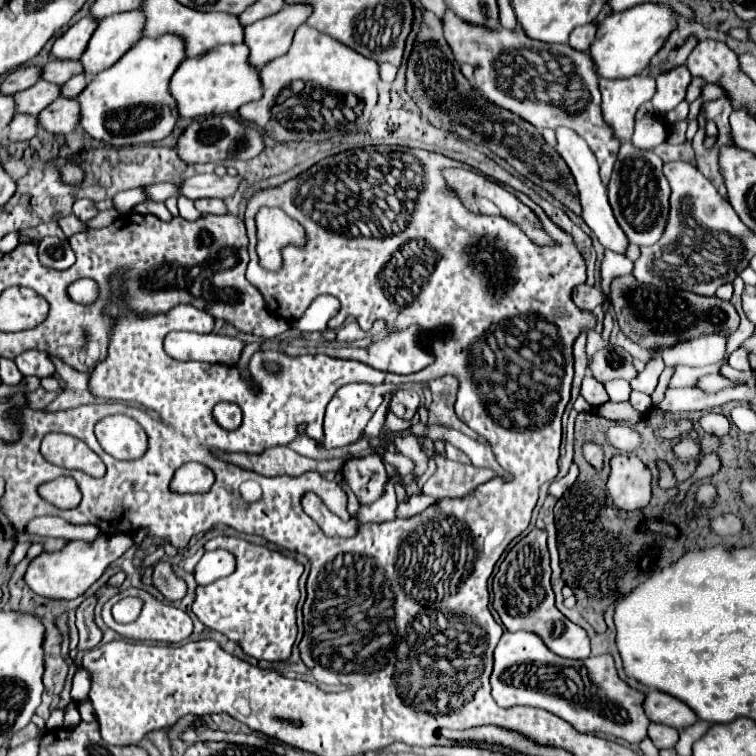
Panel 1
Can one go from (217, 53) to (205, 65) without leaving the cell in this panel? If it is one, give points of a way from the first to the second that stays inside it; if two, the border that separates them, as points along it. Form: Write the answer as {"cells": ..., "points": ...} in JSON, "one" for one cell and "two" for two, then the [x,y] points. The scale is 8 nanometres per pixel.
{"cells":"one","points":[[211,59]]}

